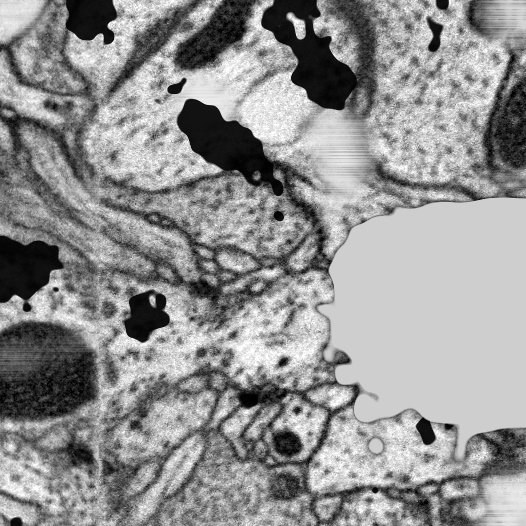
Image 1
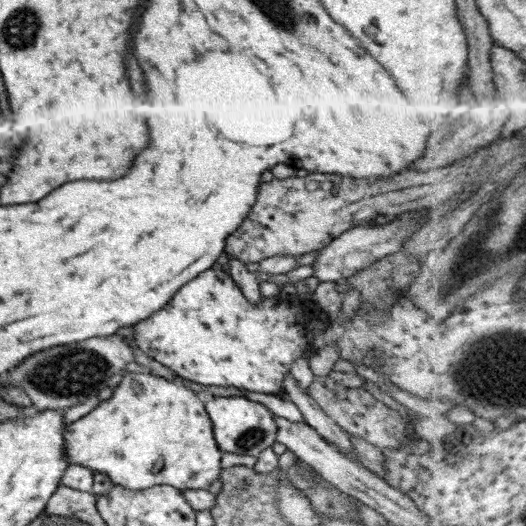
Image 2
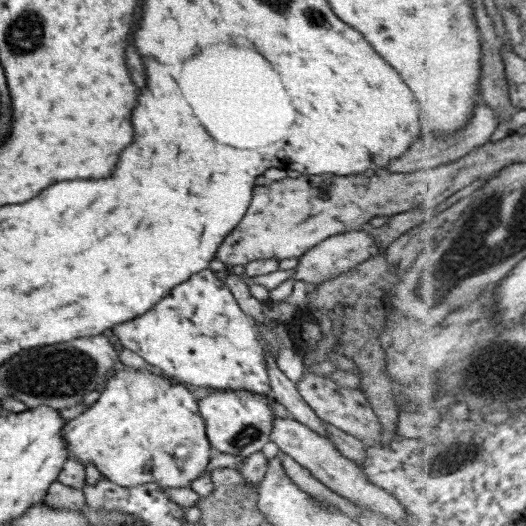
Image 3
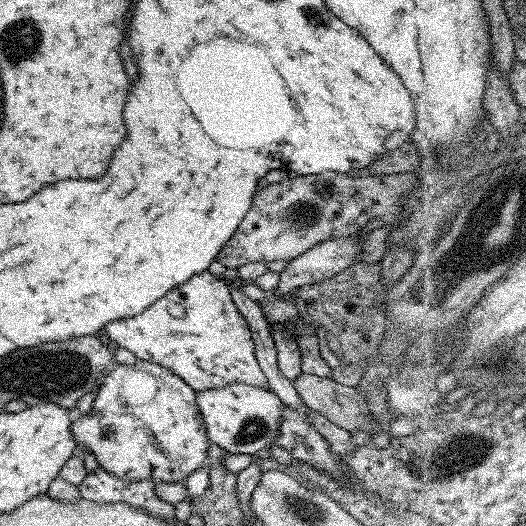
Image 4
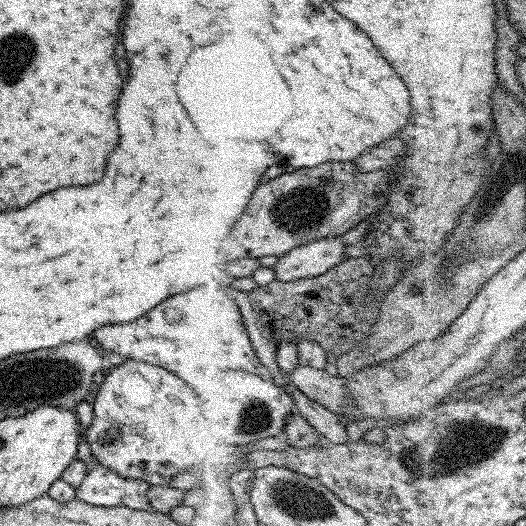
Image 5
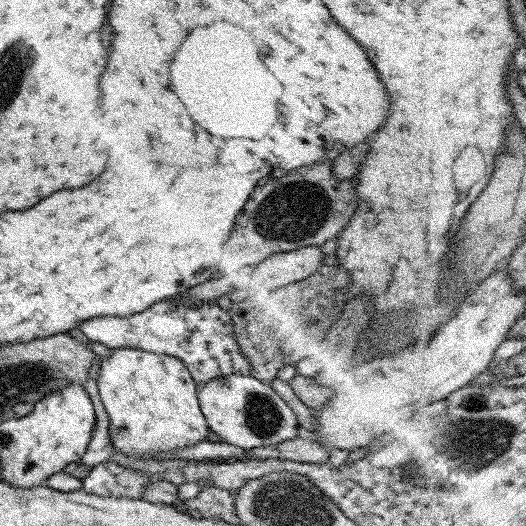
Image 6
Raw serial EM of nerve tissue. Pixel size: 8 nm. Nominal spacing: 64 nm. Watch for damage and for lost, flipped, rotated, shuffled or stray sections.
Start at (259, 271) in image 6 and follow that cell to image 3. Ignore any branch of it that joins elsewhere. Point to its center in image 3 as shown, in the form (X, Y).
(337, 255)

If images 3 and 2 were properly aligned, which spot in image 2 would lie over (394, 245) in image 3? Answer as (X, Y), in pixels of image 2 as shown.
(402, 244)

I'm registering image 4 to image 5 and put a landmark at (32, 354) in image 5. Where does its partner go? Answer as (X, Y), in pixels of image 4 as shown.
(33, 347)

